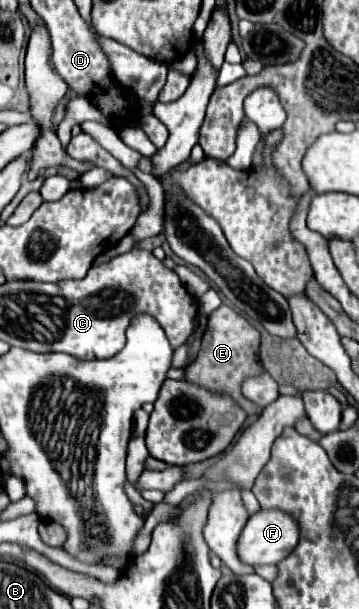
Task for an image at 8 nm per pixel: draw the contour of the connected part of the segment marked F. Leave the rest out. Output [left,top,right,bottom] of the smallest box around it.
[238,508,300,566]

